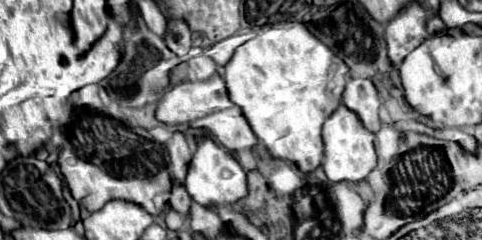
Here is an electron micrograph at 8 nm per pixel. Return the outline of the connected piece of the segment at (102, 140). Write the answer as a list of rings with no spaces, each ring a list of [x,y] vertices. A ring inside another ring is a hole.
[[[74,107],[70,121],[64,125],[64,141],[58,157],[60,171],[70,187],[72,197],[90,213],[102,209],[112,199],[124,199],[142,205],[150,215],[160,215],[154,197],[168,201],[172,179],[168,173],[168,155],[146,129],[134,127],[110,115],[98,115],[88,107]]]

